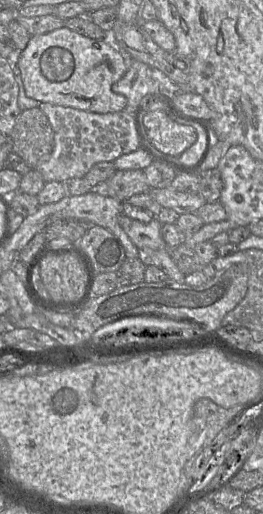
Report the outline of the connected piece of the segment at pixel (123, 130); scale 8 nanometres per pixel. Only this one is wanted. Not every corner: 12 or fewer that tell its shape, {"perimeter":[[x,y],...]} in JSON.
{"perimeter":[[40,103],[54,131],[45,182],[138,150],[130,110]]}

